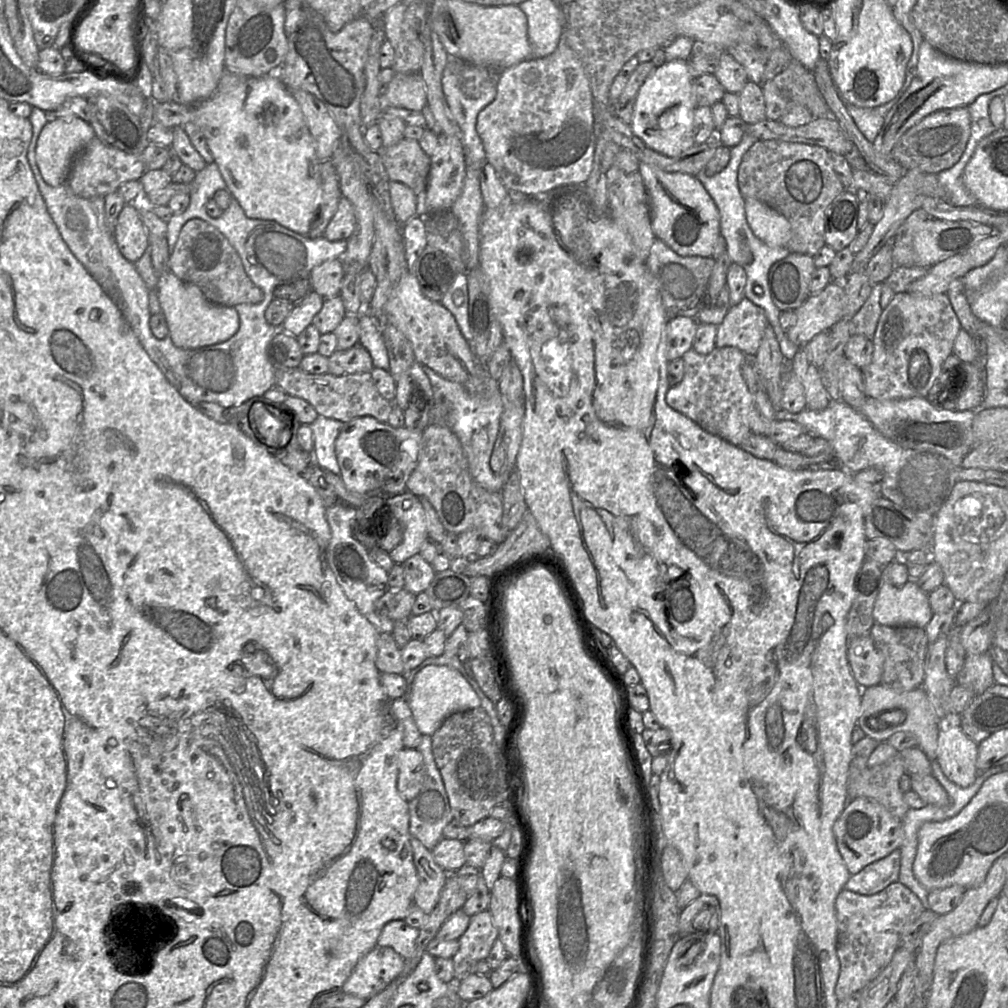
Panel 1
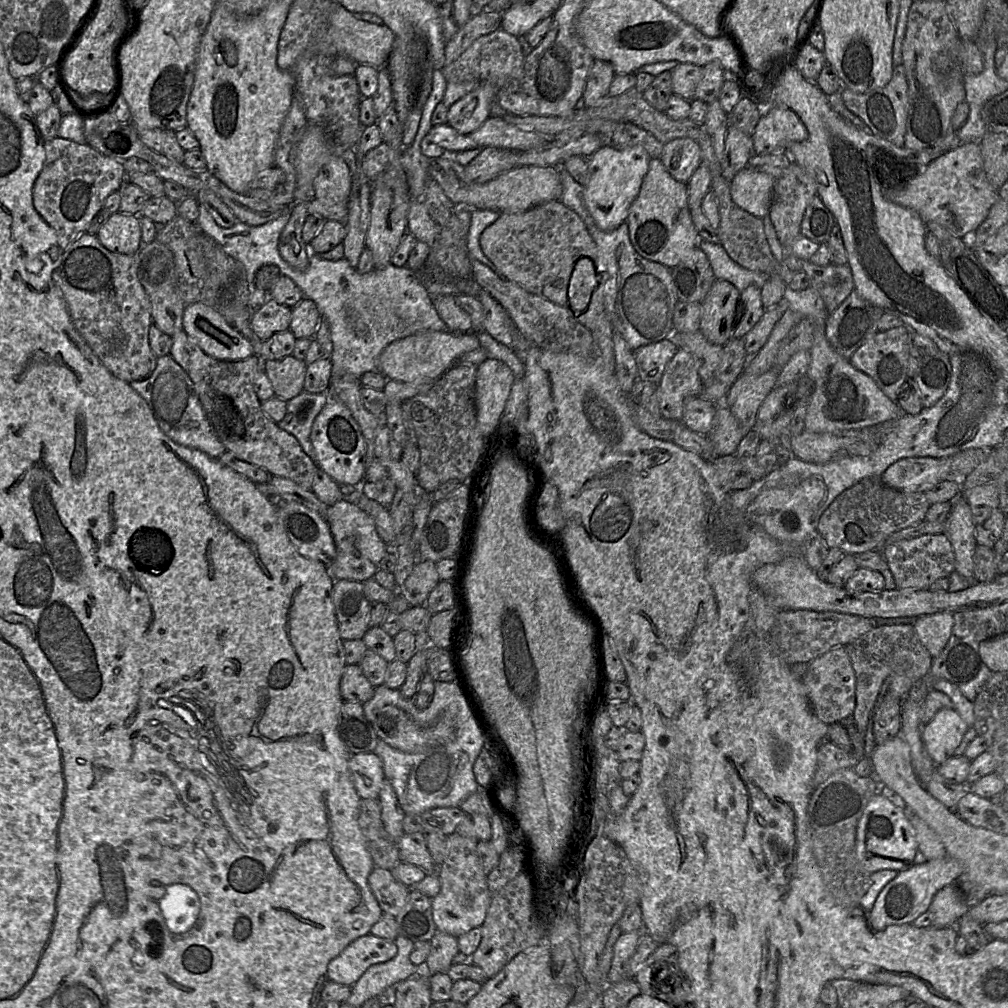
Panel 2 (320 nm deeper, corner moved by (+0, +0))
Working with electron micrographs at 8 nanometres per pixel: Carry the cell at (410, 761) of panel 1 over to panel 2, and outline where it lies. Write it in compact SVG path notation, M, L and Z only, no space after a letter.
M373 752L351 755L351 779L361 799L376 799L385 780L382 760Z

